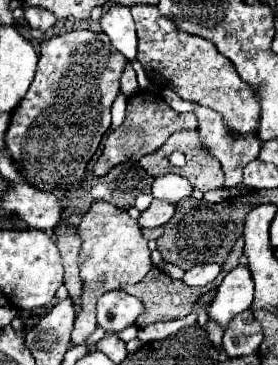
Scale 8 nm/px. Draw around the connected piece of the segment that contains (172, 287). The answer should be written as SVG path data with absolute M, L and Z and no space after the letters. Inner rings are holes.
M239 236L228 255L227 260L222 265L224 266L222 272L212 283L209 283L204 287L187 286L187 284L183 284L181 280L173 280L173 278L165 276L157 266L153 266L141 282L137 282L137 284L133 284L133 286L121 288L121 290L129 292L129 294L133 294L133 296L137 296L137 298L141 298L141 300L145 302L145 314L141 314L141 318L137 318L137 326L143 328L143 326L149 326L149 324L155 324L155 322L161 322L161 320L177 320L177 318L185 318L185 316L191 312L191 308L193 308L193 304L197 302L197 298L203 296L205 292L209 292L209 290L218 287L226 274L239 264L239 259L243 256L243 246L245 246L245 238Z

